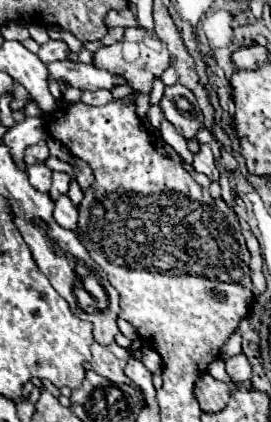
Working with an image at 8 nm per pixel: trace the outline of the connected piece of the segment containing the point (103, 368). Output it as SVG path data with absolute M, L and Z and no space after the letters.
M94 342L90 350L92 350L90 366L94 372L98 372L98 376L104 376L114 384L132 384L124 374L124 366L132 358L132 354L126 348L118 346L116 342L108 346Z

